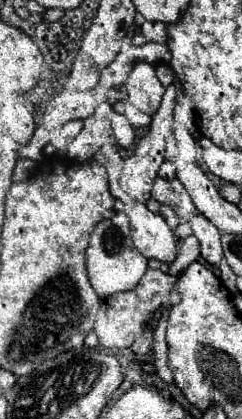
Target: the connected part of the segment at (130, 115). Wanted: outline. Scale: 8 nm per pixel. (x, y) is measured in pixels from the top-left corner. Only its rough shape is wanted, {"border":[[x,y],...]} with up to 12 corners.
{"border":[[127,107],[127,121],[133,127],[147,127],[149,115]]}

